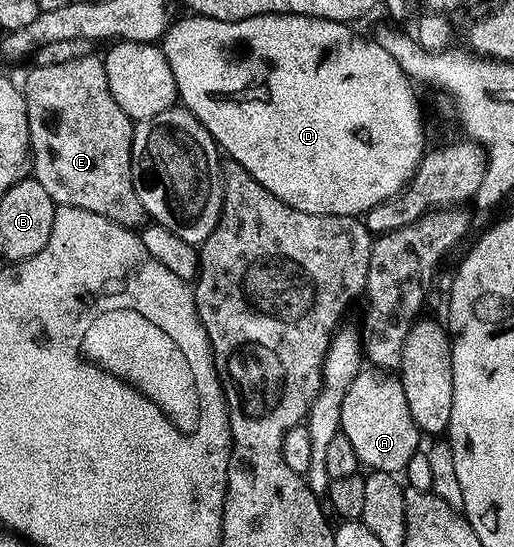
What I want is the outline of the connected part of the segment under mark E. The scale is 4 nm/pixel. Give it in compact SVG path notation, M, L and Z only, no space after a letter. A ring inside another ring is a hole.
M90 56L71 60L67 64L34 65L25 78L23 93L29 117L29 148L31 170L47 190L57 206L74 206L110 218L126 228L146 225L147 215L133 183L133 128L134 119L125 115L115 104L107 84L107 72L100 57Z

